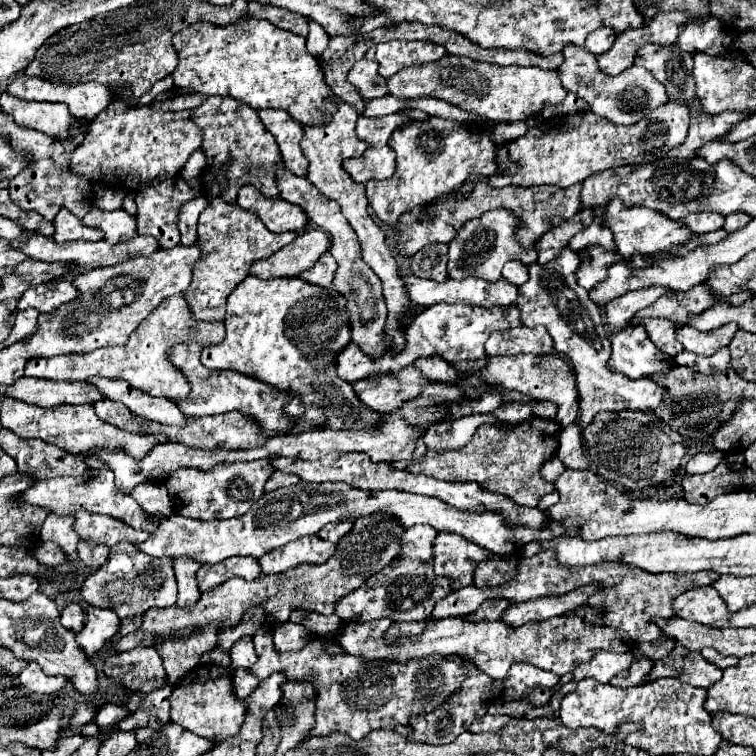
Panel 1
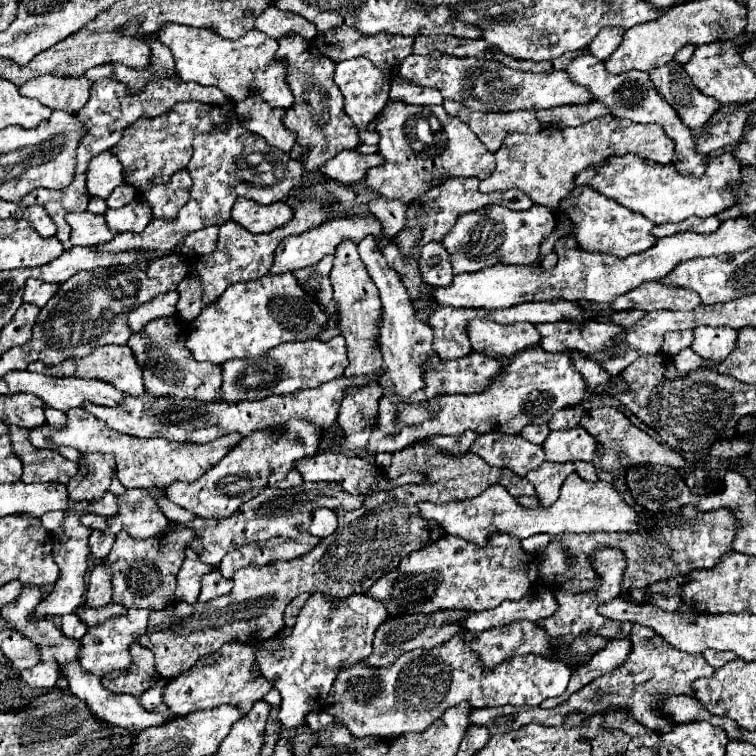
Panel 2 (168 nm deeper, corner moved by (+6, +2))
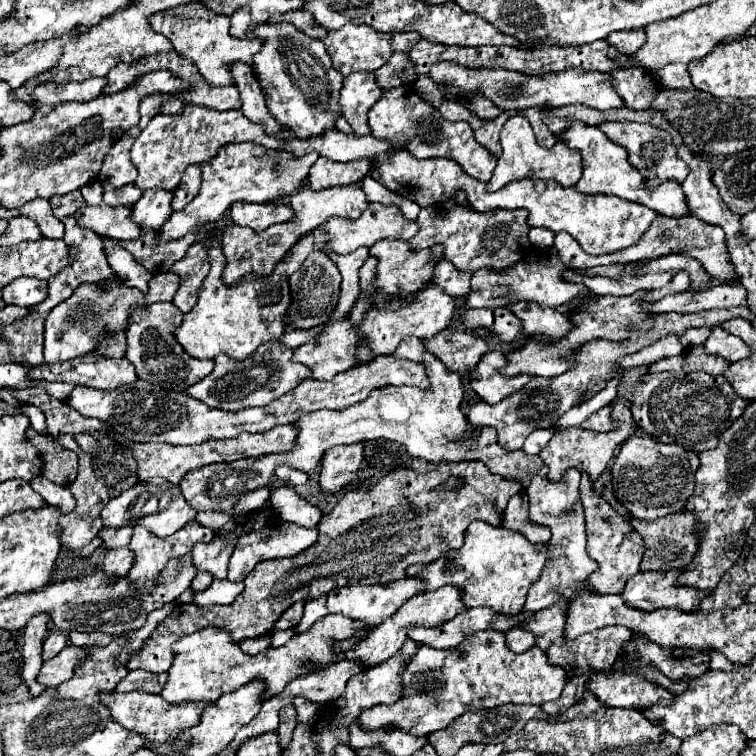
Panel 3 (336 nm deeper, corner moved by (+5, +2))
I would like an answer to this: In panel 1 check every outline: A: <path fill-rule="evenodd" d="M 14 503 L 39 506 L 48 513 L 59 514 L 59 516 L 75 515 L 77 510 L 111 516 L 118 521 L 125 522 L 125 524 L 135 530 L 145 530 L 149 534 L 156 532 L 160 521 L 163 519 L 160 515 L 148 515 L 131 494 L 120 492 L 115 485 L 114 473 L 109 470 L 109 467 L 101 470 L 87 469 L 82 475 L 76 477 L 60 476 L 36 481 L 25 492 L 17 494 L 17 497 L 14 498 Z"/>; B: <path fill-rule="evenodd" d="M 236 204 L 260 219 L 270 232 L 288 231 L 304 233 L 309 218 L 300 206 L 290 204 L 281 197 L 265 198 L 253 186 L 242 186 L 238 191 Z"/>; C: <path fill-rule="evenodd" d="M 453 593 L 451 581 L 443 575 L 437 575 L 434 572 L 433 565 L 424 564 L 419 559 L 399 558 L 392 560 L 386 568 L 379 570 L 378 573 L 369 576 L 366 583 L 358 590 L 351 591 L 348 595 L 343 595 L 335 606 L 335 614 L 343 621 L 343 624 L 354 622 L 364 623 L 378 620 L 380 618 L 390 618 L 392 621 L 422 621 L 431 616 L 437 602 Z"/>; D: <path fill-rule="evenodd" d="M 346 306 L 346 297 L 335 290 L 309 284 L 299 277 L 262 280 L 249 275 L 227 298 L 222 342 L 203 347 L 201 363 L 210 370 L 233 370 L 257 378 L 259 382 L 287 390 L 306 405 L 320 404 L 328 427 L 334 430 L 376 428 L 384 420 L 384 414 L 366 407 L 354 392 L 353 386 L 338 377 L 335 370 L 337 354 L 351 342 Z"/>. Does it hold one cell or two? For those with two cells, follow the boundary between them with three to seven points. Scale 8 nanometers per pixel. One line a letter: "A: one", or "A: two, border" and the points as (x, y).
A: one
B: one
C: one
D: one

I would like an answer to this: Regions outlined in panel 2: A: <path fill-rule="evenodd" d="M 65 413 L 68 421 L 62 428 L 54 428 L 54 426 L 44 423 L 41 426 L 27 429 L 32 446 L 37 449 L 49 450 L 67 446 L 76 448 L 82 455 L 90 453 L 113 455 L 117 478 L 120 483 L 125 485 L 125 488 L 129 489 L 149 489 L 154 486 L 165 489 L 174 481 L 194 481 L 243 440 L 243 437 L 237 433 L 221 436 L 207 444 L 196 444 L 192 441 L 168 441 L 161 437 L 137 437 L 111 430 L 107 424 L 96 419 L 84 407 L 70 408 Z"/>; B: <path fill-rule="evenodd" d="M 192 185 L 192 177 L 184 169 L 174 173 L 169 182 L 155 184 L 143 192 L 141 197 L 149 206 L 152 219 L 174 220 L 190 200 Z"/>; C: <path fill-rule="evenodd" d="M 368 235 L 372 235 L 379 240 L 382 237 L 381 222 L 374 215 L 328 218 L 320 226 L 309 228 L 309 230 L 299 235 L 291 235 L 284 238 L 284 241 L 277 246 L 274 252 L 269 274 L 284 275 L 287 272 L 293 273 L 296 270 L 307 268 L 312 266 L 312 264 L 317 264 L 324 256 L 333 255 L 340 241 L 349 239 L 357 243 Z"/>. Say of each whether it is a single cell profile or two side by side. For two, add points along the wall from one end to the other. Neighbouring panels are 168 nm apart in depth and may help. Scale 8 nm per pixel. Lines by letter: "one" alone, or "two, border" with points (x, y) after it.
A: one
B: one
C: one

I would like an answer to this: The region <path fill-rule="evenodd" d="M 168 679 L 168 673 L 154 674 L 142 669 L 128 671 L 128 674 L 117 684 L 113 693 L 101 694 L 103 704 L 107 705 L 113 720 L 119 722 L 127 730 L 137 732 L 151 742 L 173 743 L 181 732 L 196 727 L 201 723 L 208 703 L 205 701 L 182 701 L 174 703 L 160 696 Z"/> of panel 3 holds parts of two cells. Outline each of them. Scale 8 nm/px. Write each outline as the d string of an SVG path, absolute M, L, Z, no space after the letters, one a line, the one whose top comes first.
M142 669L128 671L128 674L117 684L116 691L127 693L145 691L150 694L161 694L168 679L168 673L154 674Z
M133 691L127 693L113 692L101 694L103 704L107 705L113 720L119 722L127 730L137 732L151 742L173 743L181 732L196 727L201 723L201 715L204 715L208 703L205 701L182 701L174 703L164 700L160 694L150 694L145 691Z

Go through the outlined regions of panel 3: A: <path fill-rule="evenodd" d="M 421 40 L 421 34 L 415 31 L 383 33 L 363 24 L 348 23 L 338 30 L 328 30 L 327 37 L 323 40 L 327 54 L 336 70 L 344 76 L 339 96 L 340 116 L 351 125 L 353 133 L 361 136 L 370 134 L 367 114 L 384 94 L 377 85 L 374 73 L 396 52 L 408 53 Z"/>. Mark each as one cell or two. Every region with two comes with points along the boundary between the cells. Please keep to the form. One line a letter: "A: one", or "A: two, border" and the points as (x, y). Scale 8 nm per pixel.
A: two, border (373, 73), (370, 71), (356, 71), (344, 77)

